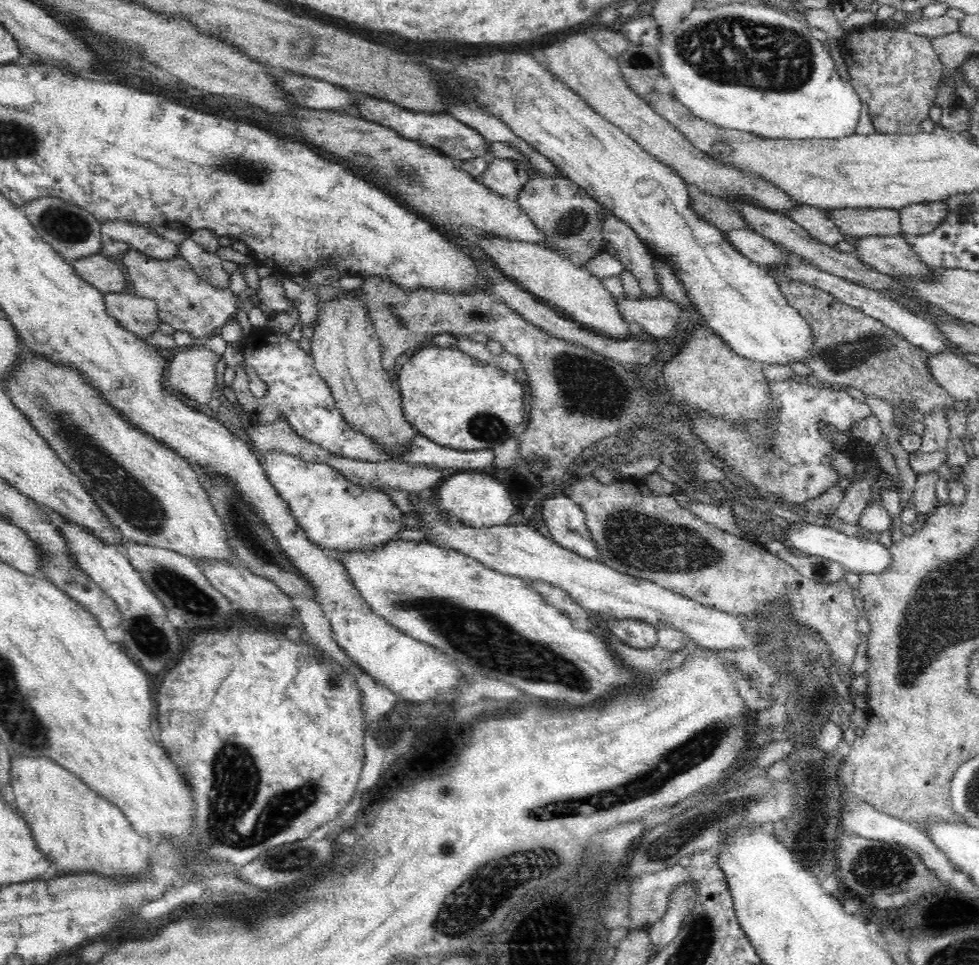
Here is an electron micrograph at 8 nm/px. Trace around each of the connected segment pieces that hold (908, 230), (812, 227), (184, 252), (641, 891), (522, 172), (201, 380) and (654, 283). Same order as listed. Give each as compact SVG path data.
M944 201L912 204L900 210L902 233L920 236L928 234L950 213Z
M797 204L797 208L794 211L788 213L788 216L800 226L804 227L812 238L827 244L828 246L834 247L838 242L842 242L844 240L844 233L840 231L840 228L836 226L823 212L818 208L815 208L811 205Z
M191 238L178 244L179 254L184 257L201 279L218 288L230 288L230 275L222 267L222 259L201 248Z
M678 862L656 872L644 873L624 886L630 901L626 927L648 931L666 912L671 892L688 879L689 870Z
M490 158L488 168L479 176L480 182L496 195L517 201L519 192L530 177L528 165L521 160Z
M205 347L177 353L169 367L166 388L176 396L186 395L196 402L196 406L208 404L214 399L216 362L220 357L219 354Z
M610 214L604 216L602 232L607 247L612 252L617 251L618 259L624 265L624 268L628 269L638 279L643 298L655 299L656 297L662 297L662 294L657 293L660 289L660 284L656 279L656 271L653 267L653 253L649 250L649 247L634 234L634 231L625 222Z

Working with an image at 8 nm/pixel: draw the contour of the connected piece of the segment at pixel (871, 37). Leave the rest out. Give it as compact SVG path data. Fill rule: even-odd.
M880 21L852 28L839 40L851 83L861 102L868 106L875 133L918 134L922 120L935 106L942 62L932 48L931 38L904 32L881 30Z

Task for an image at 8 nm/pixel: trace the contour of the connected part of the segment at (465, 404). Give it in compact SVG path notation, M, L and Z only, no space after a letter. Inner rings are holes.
M424 348L398 373L402 410L417 432L445 447L473 451L493 449L512 437L524 420L522 385L495 364L474 360L458 348Z

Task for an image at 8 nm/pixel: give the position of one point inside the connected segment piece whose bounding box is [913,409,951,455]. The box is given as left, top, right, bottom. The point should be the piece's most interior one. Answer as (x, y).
(935, 436)

